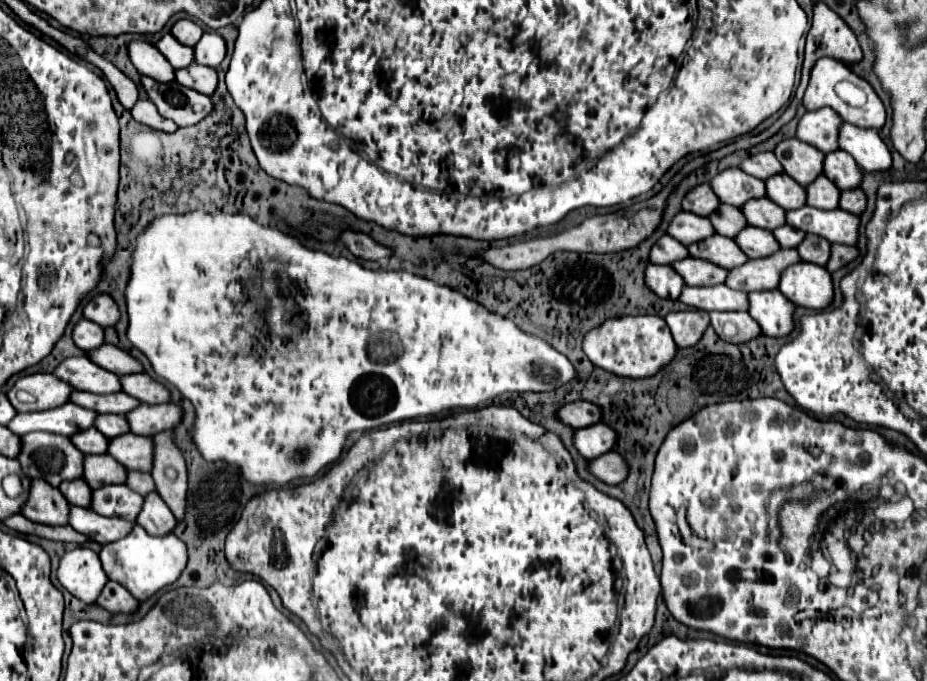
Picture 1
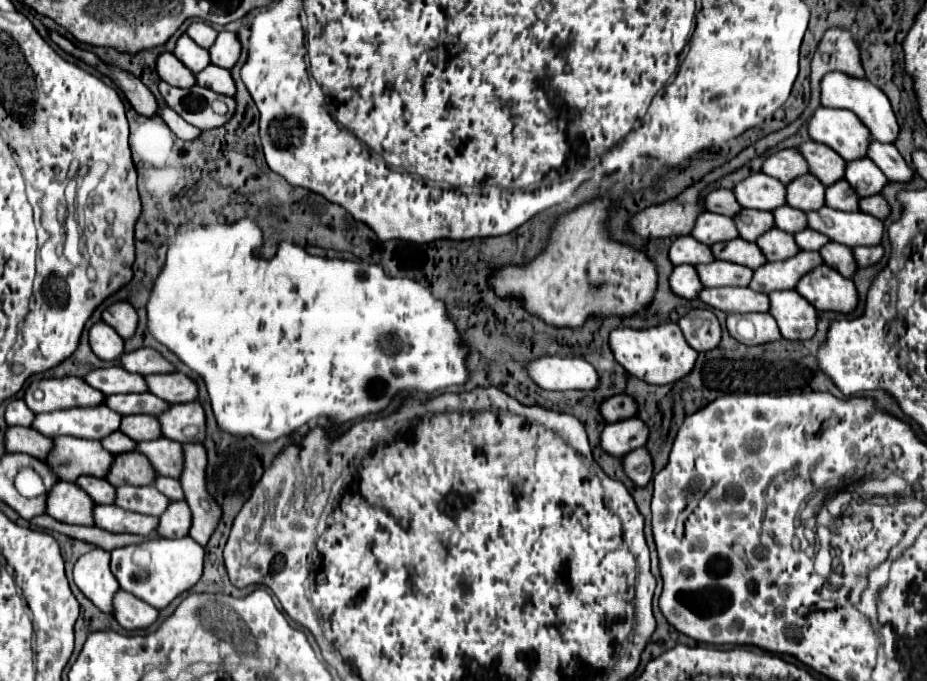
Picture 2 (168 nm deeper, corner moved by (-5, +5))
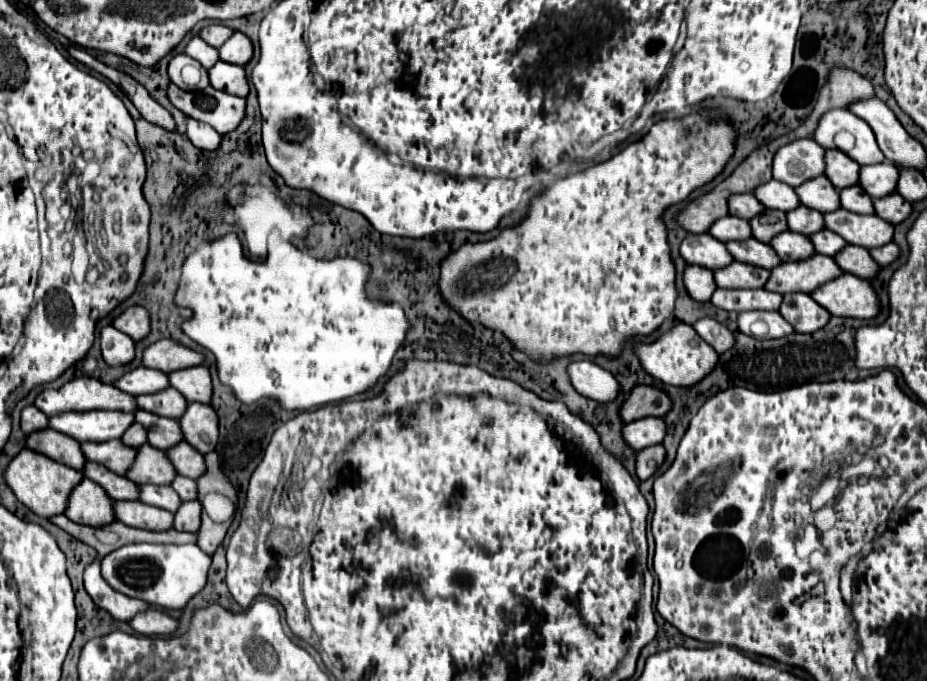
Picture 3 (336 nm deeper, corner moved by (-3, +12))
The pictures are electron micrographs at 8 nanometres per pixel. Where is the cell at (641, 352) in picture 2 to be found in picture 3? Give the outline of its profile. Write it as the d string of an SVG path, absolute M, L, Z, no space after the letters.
M678 322L674 324L668 332L660 334L658 340L654 340L652 344L646 342L634 342L634 354L638 356L642 368L656 380L670 384L670 386L692 386L696 382L700 382L708 372L712 372L712 368L718 362L718 354L714 352L714 348L710 348L696 332L692 326Z

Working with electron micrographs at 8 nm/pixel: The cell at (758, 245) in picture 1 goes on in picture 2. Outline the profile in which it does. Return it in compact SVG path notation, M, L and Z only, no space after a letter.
M772 229L768 233L764 233L756 245L760 247L760 251L766 255L768 261L784 261L790 259L792 255L796 255L800 251L800 247L794 241L794 235L784 233L780 229Z

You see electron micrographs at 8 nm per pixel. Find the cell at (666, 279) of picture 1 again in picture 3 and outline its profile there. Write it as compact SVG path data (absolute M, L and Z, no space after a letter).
M688 264L688 266L684 268L682 280L684 280L684 286L686 286L688 294L690 294L694 300L698 300L698 302L710 300L712 292L716 290L716 282L714 282L712 270L698 268L698 266L694 266L694 264Z

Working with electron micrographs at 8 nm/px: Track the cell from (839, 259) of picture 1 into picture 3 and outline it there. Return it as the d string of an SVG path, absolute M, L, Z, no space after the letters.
M890 242L890 244L886 244L886 246L882 246L882 248L872 248L872 250L868 250L870 252L870 256L880 264L880 266L888 266L892 260L896 260L898 258L898 254L900 254L900 250L898 250L898 246L894 244L894 242Z

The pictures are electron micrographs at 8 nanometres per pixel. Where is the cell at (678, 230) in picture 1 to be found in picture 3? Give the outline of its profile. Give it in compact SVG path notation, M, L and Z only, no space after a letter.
M724 216L718 218L710 228L708 234L714 236L720 242L728 242L728 240L746 240L752 236L750 232L750 224L742 218L736 216Z

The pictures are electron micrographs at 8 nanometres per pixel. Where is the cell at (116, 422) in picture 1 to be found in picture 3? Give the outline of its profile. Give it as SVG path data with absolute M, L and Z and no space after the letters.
M136 410L134 422L142 424L148 430L148 442L158 450L168 450L170 446L174 446L182 440L180 426L172 418L162 418L162 416L146 412L146 410Z

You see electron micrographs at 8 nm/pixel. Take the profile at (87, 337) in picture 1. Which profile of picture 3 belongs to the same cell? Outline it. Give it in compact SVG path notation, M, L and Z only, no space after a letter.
M104 326L100 332L100 350L110 366L128 364L134 358L134 342L114 326Z

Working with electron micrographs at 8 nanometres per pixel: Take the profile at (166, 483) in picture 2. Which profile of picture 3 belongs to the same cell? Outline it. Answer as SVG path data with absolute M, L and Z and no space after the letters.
M176 476L176 480L170 484L182 500L194 500L196 498L196 482L184 476Z

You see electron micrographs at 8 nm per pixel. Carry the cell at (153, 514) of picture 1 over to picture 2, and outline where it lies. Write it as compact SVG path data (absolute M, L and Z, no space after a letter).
M172 501L168 511L164 511L164 515L160 515L160 525L158 525L158 533L162 537L186 537L192 525L192 513L186 501Z

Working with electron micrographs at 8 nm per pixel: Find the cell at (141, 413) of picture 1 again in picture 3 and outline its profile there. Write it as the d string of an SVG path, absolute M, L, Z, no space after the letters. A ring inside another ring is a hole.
M192 402L188 404L182 418L178 418L184 440L198 452L212 452L218 442L218 418L212 406ZM204 434L204 438L202 438Z

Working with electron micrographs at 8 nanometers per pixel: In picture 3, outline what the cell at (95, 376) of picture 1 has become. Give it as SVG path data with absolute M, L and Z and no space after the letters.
M138 366L126 374L122 374L116 382L116 388L120 388L126 394L140 396L140 394L154 394L158 390L164 390L168 384L168 378L160 370L150 370L144 366Z

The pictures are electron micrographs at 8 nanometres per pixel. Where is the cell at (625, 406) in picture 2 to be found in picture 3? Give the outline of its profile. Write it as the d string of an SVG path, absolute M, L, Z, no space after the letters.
M634 386L628 400L620 408L624 422L646 418L646 416L664 416L670 410L670 398L654 386Z

